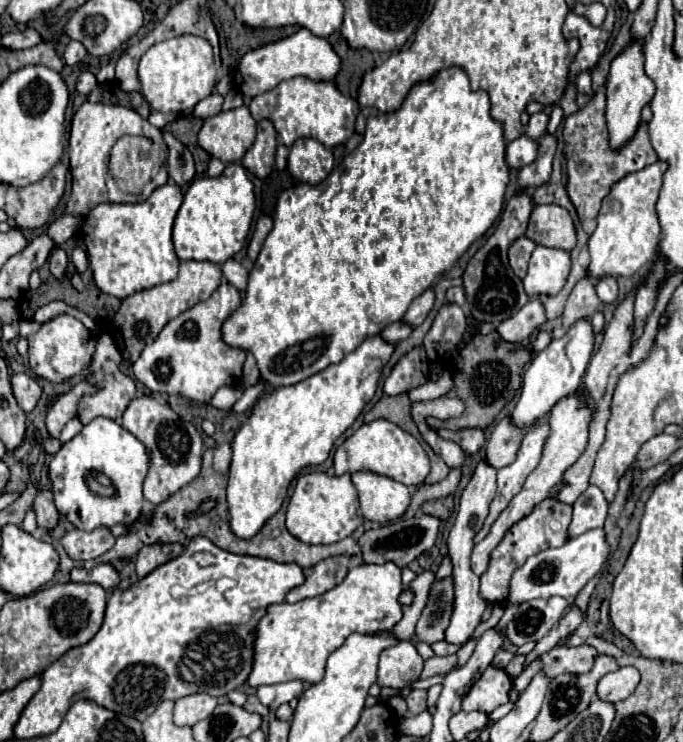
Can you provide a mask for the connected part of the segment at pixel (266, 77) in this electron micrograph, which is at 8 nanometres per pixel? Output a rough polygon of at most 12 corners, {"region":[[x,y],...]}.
{"region":[[299,28],[247,52],[235,88],[253,98],[281,80],[333,80],[341,58]]}

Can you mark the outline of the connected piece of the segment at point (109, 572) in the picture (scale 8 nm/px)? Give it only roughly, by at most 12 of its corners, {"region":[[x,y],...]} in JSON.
{"region":[[113,564],[73,568],[73,582],[93,582],[111,590],[121,582]]}

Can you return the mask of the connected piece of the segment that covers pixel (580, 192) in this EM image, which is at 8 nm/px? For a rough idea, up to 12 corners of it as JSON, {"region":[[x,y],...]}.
{"region":[[605,94],[565,120],[567,194],[581,222],[657,160],[643,122],[611,152]]}

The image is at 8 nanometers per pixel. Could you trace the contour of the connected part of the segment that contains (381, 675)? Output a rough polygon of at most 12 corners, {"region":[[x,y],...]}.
{"region":[[403,640],[381,652],[377,684],[403,688],[423,658]]}

